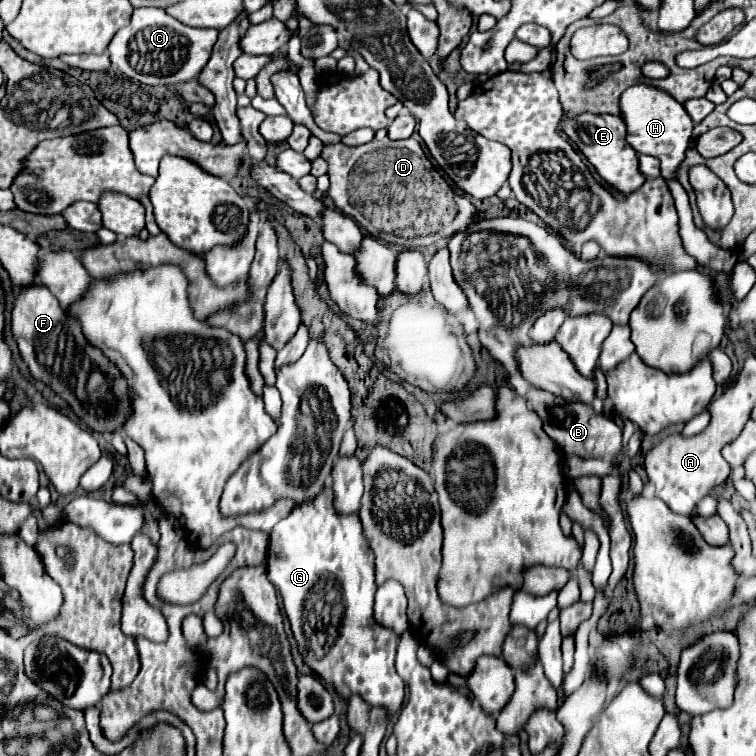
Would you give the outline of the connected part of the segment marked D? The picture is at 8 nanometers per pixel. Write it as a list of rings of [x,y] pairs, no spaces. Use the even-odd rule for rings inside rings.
[[[372,139],[360,147],[342,143],[324,145],[320,157],[328,161],[330,173],[330,189],[326,195],[342,213],[364,227],[368,235],[388,245],[402,249],[428,247],[480,219],[480,209],[464,195],[452,191],[446,179],[428,167],[432,163],[416,139]],[[420,215],[426,219],[416,225],[416,217]]]

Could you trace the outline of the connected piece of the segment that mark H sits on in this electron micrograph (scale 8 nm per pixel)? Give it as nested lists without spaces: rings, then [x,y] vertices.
[[[638,83],[628,87],[620,97],[620,113],[622,121],[626,125],[628,137],[626,141],[644,155],[652,155],[660,161],[662,177],[670,179],[676,177],[676,169],[684,159],[684,153],[690,145],[690,135],[694,129],[692,119],[688,117],[686,109],[672,99],[670,95],[664,95],[662,89],[650,87],[646,83]]]

